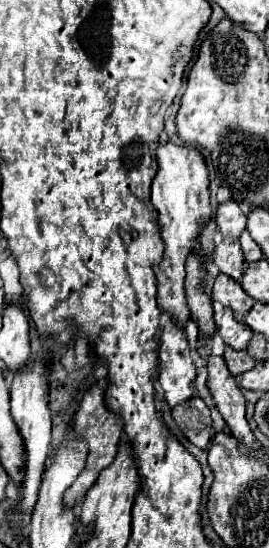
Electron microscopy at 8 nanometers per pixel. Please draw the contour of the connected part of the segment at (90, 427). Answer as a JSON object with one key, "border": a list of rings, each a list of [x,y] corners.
{"border":[[[92,385],[92,387],[86,391],[86,395],[82,397],[82,403],[80,403],[78,411],[74,413],[74,425],[76,425],[76,433],[80,433],[80,437],[86,439],[90,453],[88,453],[84,471],[78,475],[76,483],[72,483],[70,489],[68,489],[66,495],[64,495],[64,503],[70,505],[70,507],[74,507],[78,499],[84,499],[86,491],[94,485],[94,481],[98,479],[100,471],[114,461],[114,457],[116,457],[116,453],[118,453],[118,443],[120,443],[122,433],[124,433],[124,421],[120,421],[120,413],[112,413],[112,411],[104,405],[104,391],[102,391],[98,385]]]}

